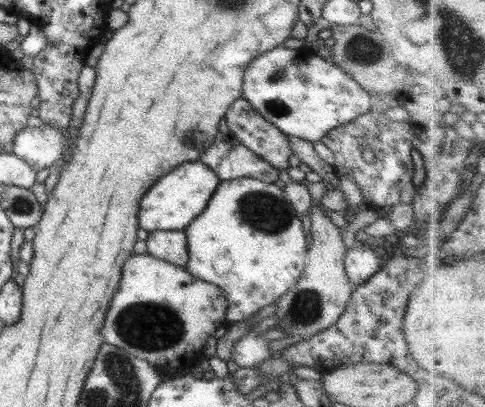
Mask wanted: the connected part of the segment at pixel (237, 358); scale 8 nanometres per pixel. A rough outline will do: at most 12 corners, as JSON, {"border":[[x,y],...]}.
{"border":[[248,332],[235,341],[231,360],[257,366],[273,357],[264,332]]}

